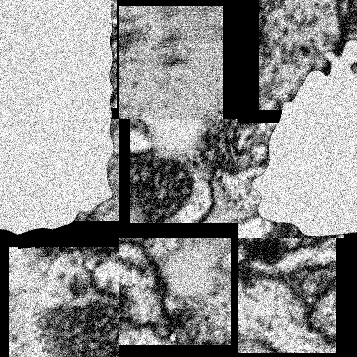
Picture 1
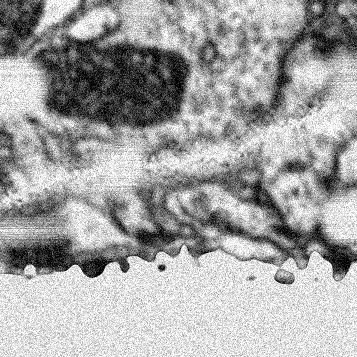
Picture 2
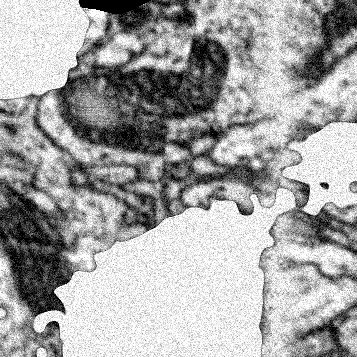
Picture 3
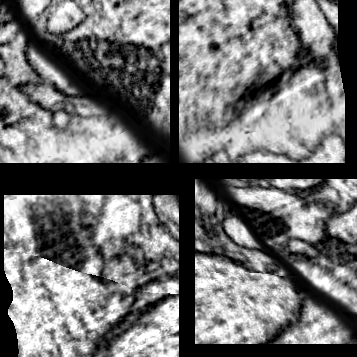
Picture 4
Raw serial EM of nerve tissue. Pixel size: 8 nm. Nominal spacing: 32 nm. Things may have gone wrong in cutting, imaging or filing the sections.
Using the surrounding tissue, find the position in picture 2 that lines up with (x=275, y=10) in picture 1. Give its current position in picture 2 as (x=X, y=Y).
(x=325, y=150)

